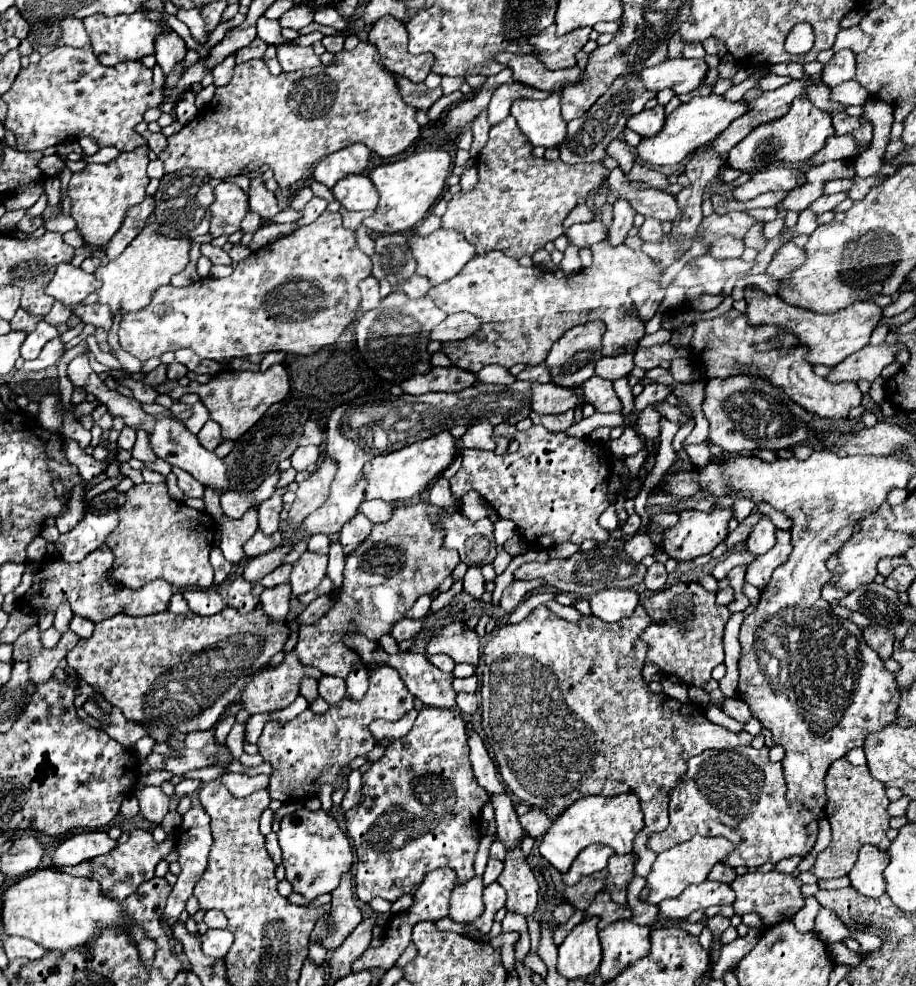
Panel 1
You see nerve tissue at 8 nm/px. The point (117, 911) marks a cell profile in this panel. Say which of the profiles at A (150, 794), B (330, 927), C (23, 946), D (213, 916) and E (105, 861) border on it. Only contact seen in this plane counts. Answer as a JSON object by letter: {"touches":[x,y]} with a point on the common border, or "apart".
{"A":"apart","B":"apart","C":{"touches":[27,938]},"D":"apart","E":{"touches":[94,880]}}

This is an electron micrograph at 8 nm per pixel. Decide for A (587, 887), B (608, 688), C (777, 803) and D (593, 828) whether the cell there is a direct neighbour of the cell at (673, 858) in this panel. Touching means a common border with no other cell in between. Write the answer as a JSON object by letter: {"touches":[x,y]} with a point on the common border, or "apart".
{"A":"apart","B":{"touches":[651,866]},"C":{"touches":[704,835]},"D":"apart"}

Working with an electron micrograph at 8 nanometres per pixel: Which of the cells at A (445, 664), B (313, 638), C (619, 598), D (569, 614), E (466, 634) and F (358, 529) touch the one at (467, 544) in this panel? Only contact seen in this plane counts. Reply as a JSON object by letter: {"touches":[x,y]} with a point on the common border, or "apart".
{"A":"apart","B":{"touches":[444,538]},"C":"apart","D":"apart","E":"apart","F":"apart"}

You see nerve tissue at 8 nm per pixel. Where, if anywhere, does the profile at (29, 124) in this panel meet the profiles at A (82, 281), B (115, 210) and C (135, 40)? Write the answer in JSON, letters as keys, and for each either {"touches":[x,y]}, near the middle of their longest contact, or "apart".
{"A":"apart","B":{"touches":[133,148]},"C":{"touches":[105,64]}}

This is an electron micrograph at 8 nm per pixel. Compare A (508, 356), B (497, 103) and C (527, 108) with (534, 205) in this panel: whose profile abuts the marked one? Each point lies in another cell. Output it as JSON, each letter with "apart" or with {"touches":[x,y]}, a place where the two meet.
{"A":{"touches":[498,250]},"B":{"touches":[501,120]},"C":{"touches":[520,130]}}

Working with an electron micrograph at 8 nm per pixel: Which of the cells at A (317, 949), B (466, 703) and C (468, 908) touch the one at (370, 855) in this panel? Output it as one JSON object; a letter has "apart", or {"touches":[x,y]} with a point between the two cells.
{"A":"apart","B":{"touches":[461,712]},"C":{"touches":[466,881]}}

